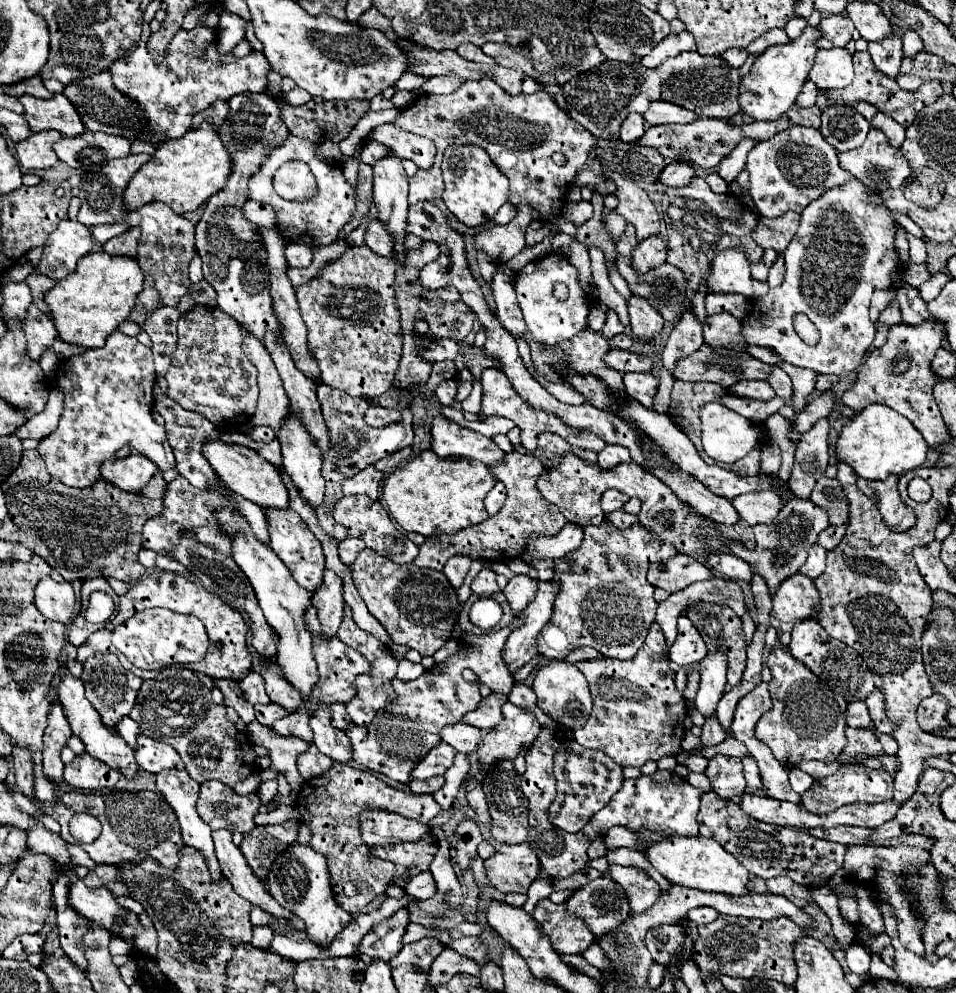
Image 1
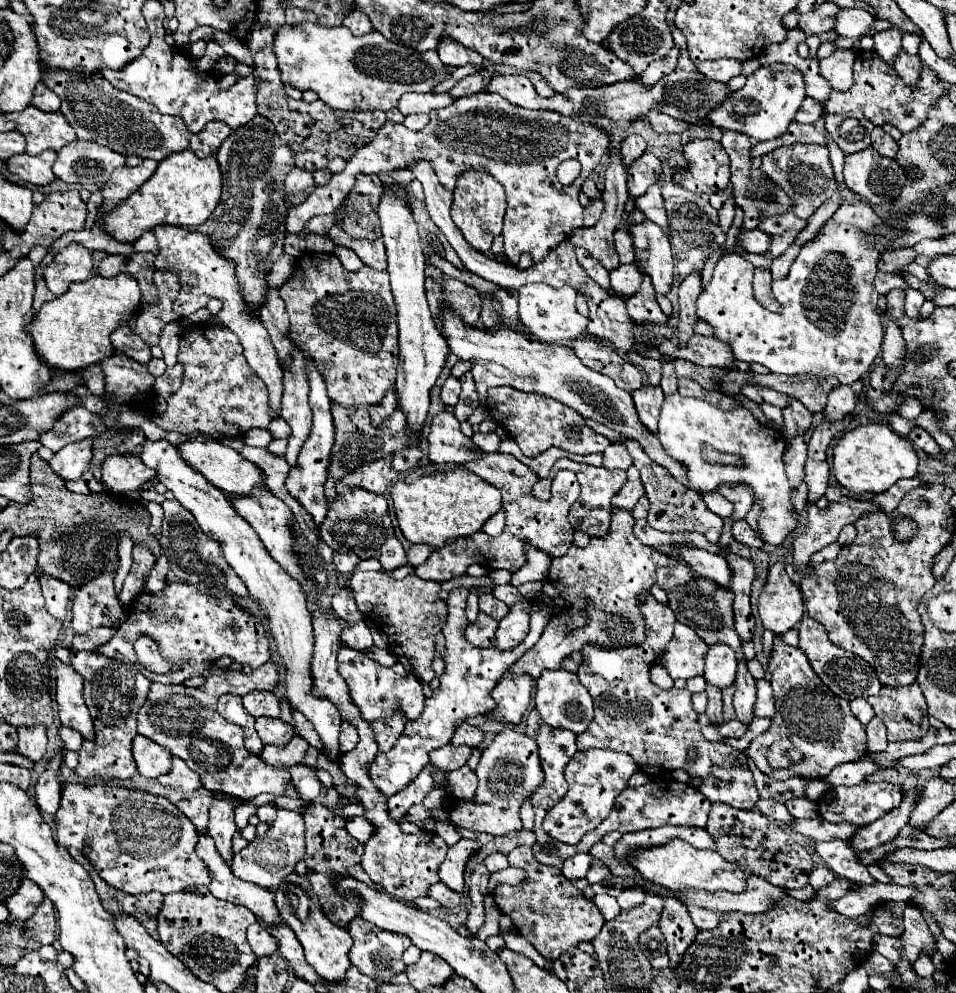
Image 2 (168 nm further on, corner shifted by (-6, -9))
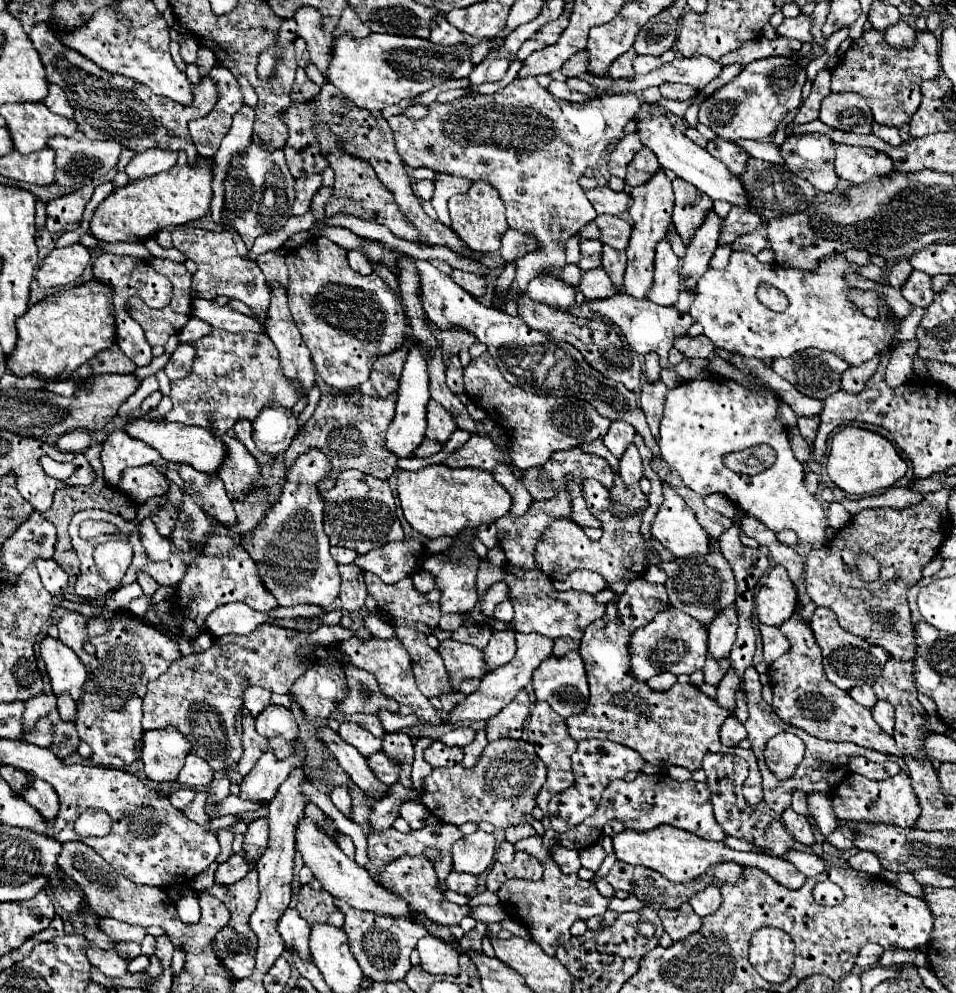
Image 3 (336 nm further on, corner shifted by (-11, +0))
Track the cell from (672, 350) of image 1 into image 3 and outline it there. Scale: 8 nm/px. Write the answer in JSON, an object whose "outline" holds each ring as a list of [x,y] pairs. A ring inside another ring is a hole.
{"outline":[[[715,211],[707,213],[707,221],[699,225],[699,231],[695,231],[695,237],[691,239],[691,245],[687,245],[687,255],[683,257],[683,279],[685,287],[695,287],[699,277],[709,269],[709,259],[713,257],[713,251],[717,249],[721,219]]]}

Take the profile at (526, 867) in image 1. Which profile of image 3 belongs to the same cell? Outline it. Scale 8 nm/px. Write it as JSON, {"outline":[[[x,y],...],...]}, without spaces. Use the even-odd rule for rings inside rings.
{"outline":[[[539,835],[521,839],[515,845],[515,849],[535,855],[539,863],[543,865],[545,873],[539,881],[517,881],[517,879],[505,881],[501,889],[497,891],[501,907],[507,911],[511,919],[523,923],[529,929],[533,941],[537,941],[547,955],[555,955],[555,949],[571,939],[571,933],[569,933],[571,925],[577,919],[589,919],[593,915],[603,915],[607,911],[609,901],[597,891],[593,881],[583,881],[577,875],[563,875],[559,867],[551,861]]]}

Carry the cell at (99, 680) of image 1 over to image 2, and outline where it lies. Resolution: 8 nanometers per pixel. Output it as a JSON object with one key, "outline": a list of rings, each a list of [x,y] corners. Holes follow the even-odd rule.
{"outline":[[[74,652],[72,666],[84,678],[84,700],[90,708],[96,728],[94,742],[84,740],[78,752],[80,764],[74,772],[84,784],[124,782],[136,774],[136,762],[132,758],[132,738],[136,736],[136,714],[146,700],[150,682],[140,674],[140,666],[92,652]]]}

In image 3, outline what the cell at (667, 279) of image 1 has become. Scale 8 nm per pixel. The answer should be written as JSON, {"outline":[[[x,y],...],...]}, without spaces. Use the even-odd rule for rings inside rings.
{"outline":[[[597,215],[591,225],[585,225],[579,231],[581,239],[597,239],[603,245],[611,245],[613,249],[627,249],[631,235],[631,225],[615,215]]]}

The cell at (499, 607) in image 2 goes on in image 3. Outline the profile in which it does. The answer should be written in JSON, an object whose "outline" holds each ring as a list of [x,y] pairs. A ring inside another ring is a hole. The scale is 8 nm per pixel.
{"outline":[[[511,601],[499,603],[499,605],[495,607],[495,617],[497,617],[499,621],[511,623],[511,621],[513,621],[513,605],[511,605]]]}

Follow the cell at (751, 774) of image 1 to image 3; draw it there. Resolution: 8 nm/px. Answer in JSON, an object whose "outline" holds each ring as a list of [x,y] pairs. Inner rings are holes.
{"outline":[[[787,809],[787,811],[783,811],[781,819],[783,819],[783,823],[787,825],[787,829],[791,831],[791,835],[793,835],[799,843],[809,845],[809,847],[815,843],[815,835],[813,835],[813,829],[811,829],[811,823],[807,821],[807,817],[797,815],[793,809]]]}

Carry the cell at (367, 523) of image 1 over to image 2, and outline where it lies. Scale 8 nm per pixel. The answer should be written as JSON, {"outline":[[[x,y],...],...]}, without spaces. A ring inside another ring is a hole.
{"outline":[[[348,488],[346,492],[342,492],[336,498],[336,502],[332,504],[332,508],[326,514],[326,520],[320,526],[320,536],[336,552],[354,552],[362,560],[366,560],[366,558],[380,560],[384,570],[396,570],[396,568],[408,564],[402,544],[394,536],[386,498],[366,492],[362,488]]]}

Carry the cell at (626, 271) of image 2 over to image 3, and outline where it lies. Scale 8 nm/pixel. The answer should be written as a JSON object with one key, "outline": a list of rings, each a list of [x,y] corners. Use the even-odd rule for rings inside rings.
{"outline":[[[591,269],[587,273],[583,273],[579,285],[577,285],[577,291],[581,291],[585,295],[585,299],[607,299],[607,297],[613,297],[615,295],[615,289],[613,289],[613,283],[609,279],[609,275],[605,273],[605,269]]]}

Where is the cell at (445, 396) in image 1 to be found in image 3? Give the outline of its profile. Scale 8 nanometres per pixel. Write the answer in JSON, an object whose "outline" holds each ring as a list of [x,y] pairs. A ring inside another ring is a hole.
{"outline":[[[453,355],[447,363],[447,387],[453,393],[463,393],[463,367],[457,355]]]}

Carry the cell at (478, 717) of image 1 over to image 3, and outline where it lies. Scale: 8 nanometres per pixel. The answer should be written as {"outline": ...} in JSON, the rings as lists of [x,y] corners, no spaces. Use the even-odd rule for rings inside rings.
{"outline":[[[459,725],[459,727],[453,727],[451,731],[447,731],[441,741],[445,745],[451,745],[451,747],[465,747],[469,745],[471,741],[475,739],[475,731],[471,727],[465,727],[465,725]]]}

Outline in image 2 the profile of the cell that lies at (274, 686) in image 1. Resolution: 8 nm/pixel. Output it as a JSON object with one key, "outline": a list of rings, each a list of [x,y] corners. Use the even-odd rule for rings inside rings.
{"outline":[[[292,710],[292,720],[294,720],[294,726],[296,726],[296,730],[298,730],[298,734],[302,736],[302,738],[306,738],[308,742],[310,742],[310,746],[314,746],[314,748],[322,748],[322,742],[320,742],[320,738],[318,738],[318,734],[314,732],[314,728],[312,728],[312,724],[300,714],[300,712],[296,712],[296,710]]]}

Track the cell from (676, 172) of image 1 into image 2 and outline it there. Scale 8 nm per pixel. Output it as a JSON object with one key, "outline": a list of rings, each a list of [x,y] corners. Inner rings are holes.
{"outline":[[[692,140],[684,144],[686,162],[690,162],[690,170],[686,174],[672,174],[672,182],[688,192],[694,194],[712,194],[712,192],[724,192],[730,182],[730,160],[724,152],[720,142],[714,140]]]}

